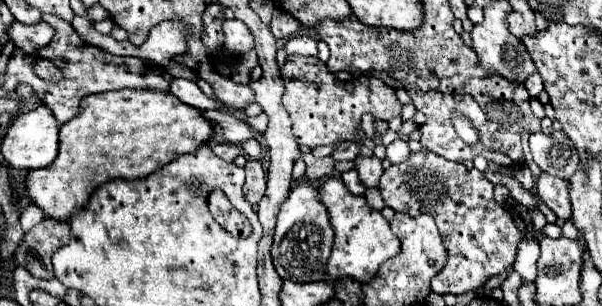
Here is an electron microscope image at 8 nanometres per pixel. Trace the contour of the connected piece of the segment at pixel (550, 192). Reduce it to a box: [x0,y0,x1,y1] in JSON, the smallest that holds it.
[535,173,571,221]

